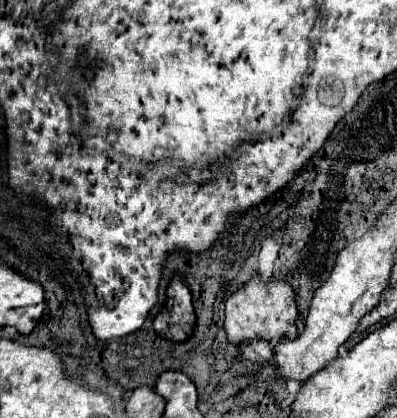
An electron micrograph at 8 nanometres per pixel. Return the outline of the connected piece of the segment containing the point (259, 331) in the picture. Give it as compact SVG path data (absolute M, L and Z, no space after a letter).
M254 278L240 292L236 292L232 298L228 298L224 328L226 328L228 342L232 342L236 346L240 346L242 342L250 342L254 338L278 342L282 338L298 336L296 318L298 318L298 310L296 310L294 290L286 282L270 280L270 284L266 286L262 282L262 278Z

